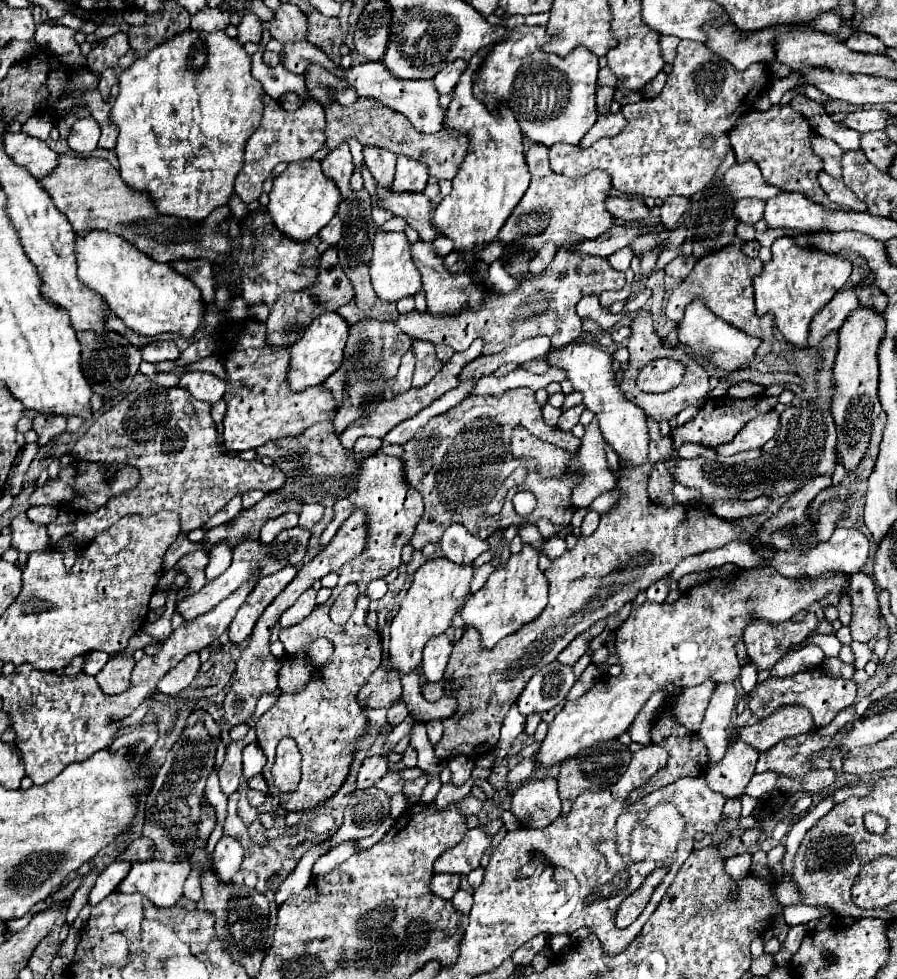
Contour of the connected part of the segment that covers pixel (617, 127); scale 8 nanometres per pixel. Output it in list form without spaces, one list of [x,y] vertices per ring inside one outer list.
[[[604,113],[598,117],[596,125],[584,135],[584,139],[580,141],[580,147],[590,147],[602,137],[614,137],[624,129],[624,125],[626,125],[626,119],[622,113]]]

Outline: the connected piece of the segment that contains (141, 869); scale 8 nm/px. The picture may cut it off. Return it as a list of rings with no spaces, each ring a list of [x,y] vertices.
[[[138,861],[132,863],[130,873],[116,887],[120,893],[142,893],[156,907],[172,907],[182,897],[182,887],[190,875],[190,863],[170,861]]]

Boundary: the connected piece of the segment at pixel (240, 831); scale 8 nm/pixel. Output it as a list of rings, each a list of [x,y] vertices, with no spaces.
[[[239,791],[234,792],[228,797],[226,821],[222,825],[222,833],[228,835],[228,837],[232,837],[232,839],[238,839],[238,843],[244,847],[244,855],[250,855],[250,843],[252,843],[252,839],[248,835],[248,827],[238,817],[237,802],[239,797]]]

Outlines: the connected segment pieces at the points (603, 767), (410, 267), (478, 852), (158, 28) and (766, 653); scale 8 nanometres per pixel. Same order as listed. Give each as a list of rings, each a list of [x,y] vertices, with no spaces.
[[[618,739],[612,741],[600,741],[600,745],[594,745],[590,749],[582,749],[572,761],[564,761],[560,765],[558,773],[558,793],[562,799],[562,815],[570,811],[574,799],[584,791],[602,791],[614,785],[626,771],[628,763],[632,759],[632,753],[626,745],[622,745]]]
[[[376,233],[374,239],[374,253],[372,253],[372,265],[370,265],[370,277],[376,295],[382,301],[398,303],[404,297],[414,297],[420,293],[420,273],[410,257],[410,243],[404,233]]]
[[[474,827],[466,833],[466,837],[452,849],[440,855],[440,859],[434,863],[436,873],[458,873],[468,875],[476,867],[480,867],[480,859],[484,851],[490,847],[492,837],[486,833],[486,829]]]
[[[168,1],[164,9],[156,15],[148,15],[148,21],[142,27],[130,27],[128,39],[134,49],[134,59],[144,57],[156,45],[170,41],[172,37],[186,33],[190,29],[188,13],[176,5],[176,1]]]
[[[806,613],[806,617],[798,623],[784,621],[780,625],[772,625],[768,621],[754,619],[744,631],[744,645],[748,649],[750,661],[758,669],[770,669],[780,661],[790,647],[802,645],[810,633],[814,633],[818,625],[818,617],[814,613]]]

